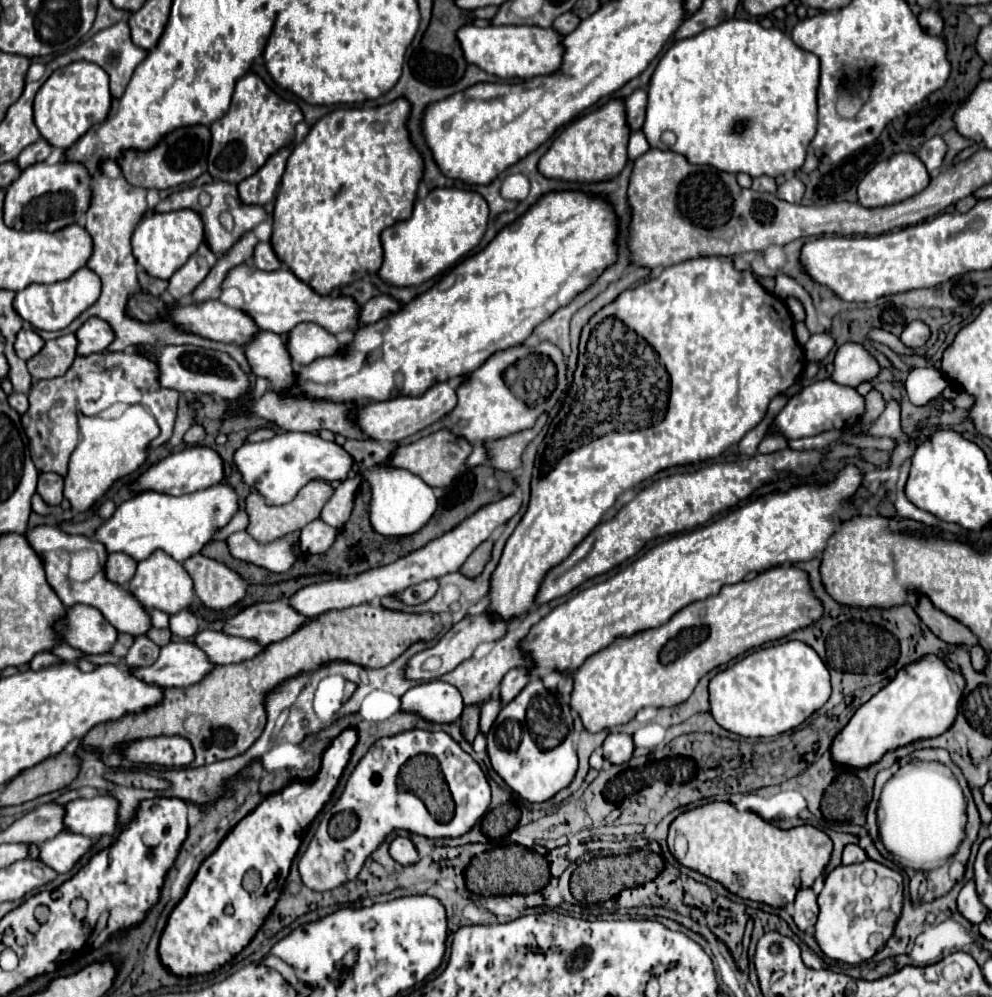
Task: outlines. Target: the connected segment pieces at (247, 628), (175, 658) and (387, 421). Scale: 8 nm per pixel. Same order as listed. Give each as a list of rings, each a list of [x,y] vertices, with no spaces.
[[[281,600],[261,602],[243,608],[233,618],[227,618],[223,624],[223,632],[267,646],[291,636],[305,620],[309,618],[301,616]]]
[[[169,642],[161,648],[159,658],[151,666],[129,666],[127,670],[145,680],[145,684],[161,684],[161,688],[185,688],[199,682],[213,664],[193,642]]]
[[[439,382],[435,386],[431,386],[423,396],[419,398],[409,398],[409,396],[399,396],[387,402],[369,402],[365,404],[363,410],[357,412],[359,418],[359,426],[361,430],[377,442],[399,442],[423,428],[427,428],[429,424],[441,420],[443,416],[447,416],[457,404],[457,396],[455,396],[455,388],[449,382]]]

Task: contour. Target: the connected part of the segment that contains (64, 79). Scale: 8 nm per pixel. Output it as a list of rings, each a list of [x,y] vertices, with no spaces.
[[[73,62],[55,70],[47,82],[39,88],[33,102],[33,122],[43,140],[51,146],[67,150],[71,148],[85,132],[99,128],[111,110],[109,94],[109,76],[107,72],[93,62]]]

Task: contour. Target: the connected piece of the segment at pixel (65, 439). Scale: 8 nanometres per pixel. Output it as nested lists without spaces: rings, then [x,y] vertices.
[[[105,350],[89,356],[77,356],[69,372],[65,372],[63,376],[51,380],[39,380],[29,392],[29,410],[27,410],[31,418],[37,418],[37,432],[41,436],[41,444],[31,444],[31,458],[37,470],[57,472],[65,476],[69,456],[79,440],[79,414],[97,416],[115,402],[145,406],[155,416],[161,428],[161,434],[149,444],[149,448],[165,444],[173,434],[179,392],[161,388],[157,376],[159,376],[157,366],[143,354]]]

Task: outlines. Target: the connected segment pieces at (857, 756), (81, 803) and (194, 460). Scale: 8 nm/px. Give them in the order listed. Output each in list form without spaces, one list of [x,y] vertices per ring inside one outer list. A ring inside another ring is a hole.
[[[923,656],[921,660],[903,666],[895,678],[865,702],[837,734],[831,746],[833,760],[837,764],[865,768],[881,760],[881,756],[893,748],[911,744],[919,738],[935,738],[943,734],[957,718],[963,690],[965,678],[961,672],[953,670],[947,660],[939,656]]]
[[[95,796],[91,800],[71,800],[63,806],[63,828],[73,834],[97,838],[115,832],[117,800],[111,796]]]
[[[193,446],[193,448],[185,448],[181,452],[169,454],[167,458],[151,464],[137,480],[131,482],[131,492],[139,494],[139,492],[149,492],[149,488],[153,488],[153,492],[169,492],[171,496],[181,496],[181,494],[205,490],[213,484],[219,484],[221,478],[223,478],[221,456],[211,448]]]

